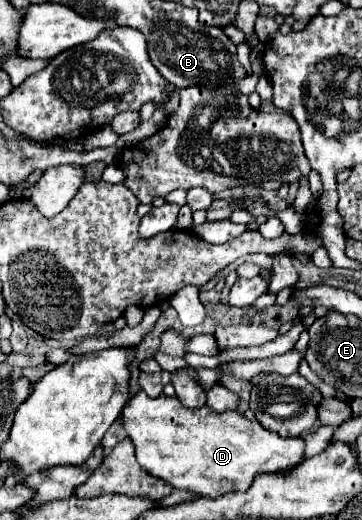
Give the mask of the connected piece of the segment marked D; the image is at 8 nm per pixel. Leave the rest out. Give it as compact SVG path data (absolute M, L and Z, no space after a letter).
M144 390L128 400L126 410L122 410L122 422L136 446L136 458L146 472L170 482L174 488L192 490L204 498L218 498L236 490L244 492L250 488L252 480L258 474L288 472L304 460L306 444L302 438L282 438L276 432L262 428L256 420L244 418L236 410L216 412L210 406L186 408L180 404L180 400L168 396L158 396L156 400L152 400Z

